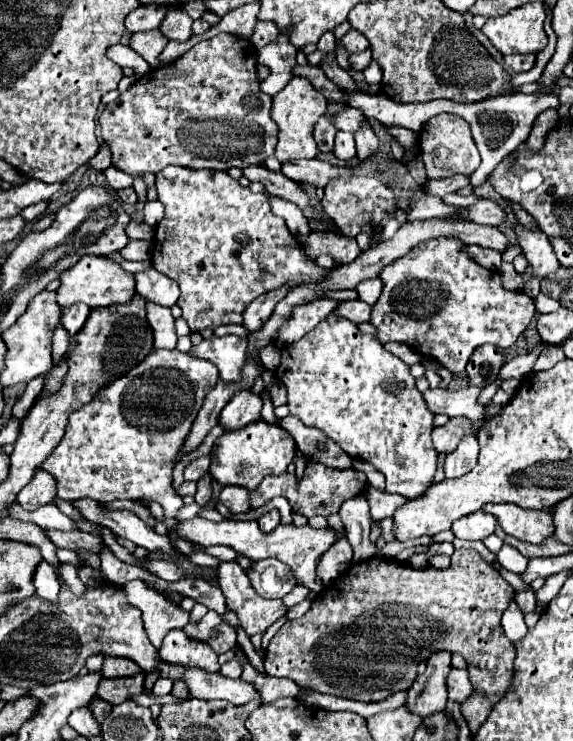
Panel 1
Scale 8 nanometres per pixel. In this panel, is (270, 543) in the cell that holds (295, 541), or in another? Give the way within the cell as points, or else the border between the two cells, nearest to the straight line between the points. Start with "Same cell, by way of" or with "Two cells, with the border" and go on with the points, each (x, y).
Same cell, by way of (282, 547)

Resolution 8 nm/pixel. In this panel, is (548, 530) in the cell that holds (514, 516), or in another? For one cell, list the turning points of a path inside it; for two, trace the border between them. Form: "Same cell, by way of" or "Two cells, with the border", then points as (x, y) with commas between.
Same cell, by way of (515, 513)

